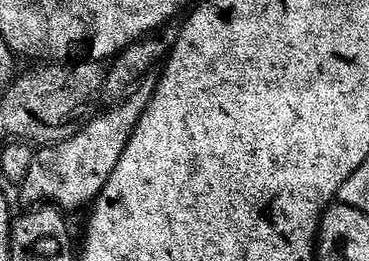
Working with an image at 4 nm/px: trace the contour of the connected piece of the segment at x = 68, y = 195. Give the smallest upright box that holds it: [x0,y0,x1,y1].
[26,73,158,209]

